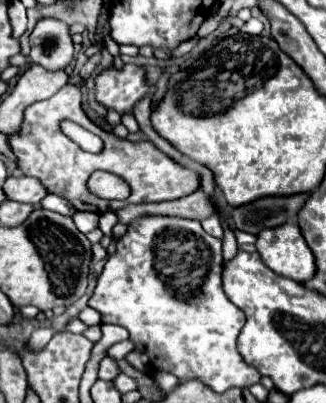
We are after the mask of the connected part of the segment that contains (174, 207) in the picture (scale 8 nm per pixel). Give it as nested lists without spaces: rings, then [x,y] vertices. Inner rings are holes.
[[[199,188],[197,192],[171,200],[171,202],[157,202],[157,204],[133,204],[129,208],[121,208],[115,212],[121,224],[131,224],[141,216],[177,216],[177,218],[191,218],[191,220],[205,220],[215,214],[213,204],[209,202],[207,194]]]

